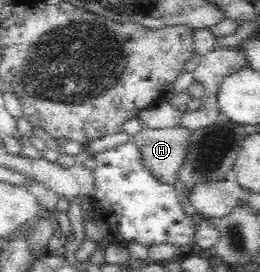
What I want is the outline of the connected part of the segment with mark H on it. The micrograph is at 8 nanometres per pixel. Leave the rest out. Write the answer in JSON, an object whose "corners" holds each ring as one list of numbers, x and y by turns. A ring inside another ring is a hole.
{"corners":[[178,125,166,129,143,127,135,135,129,136,127,142,134,144,138,148,141,161,154,176,159,178,160,183,173,184,174,175,176,175,176,171,180,169,180,163,182,163,184,149,191,146,191,142,188,141,189,138,190,132]]}

